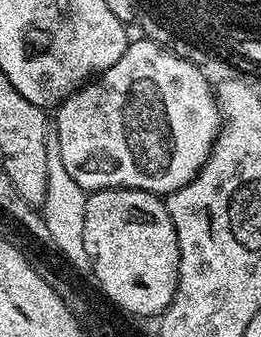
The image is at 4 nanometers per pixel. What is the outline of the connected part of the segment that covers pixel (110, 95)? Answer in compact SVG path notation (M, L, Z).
M146 38L127 46L124 57L107 71L78 88L59 103L52 119L56 136L56 159L83 191L131 187L165 197L188 185L208 161L222 129L215 88L210 87L201 66L176 55L169 46Z

